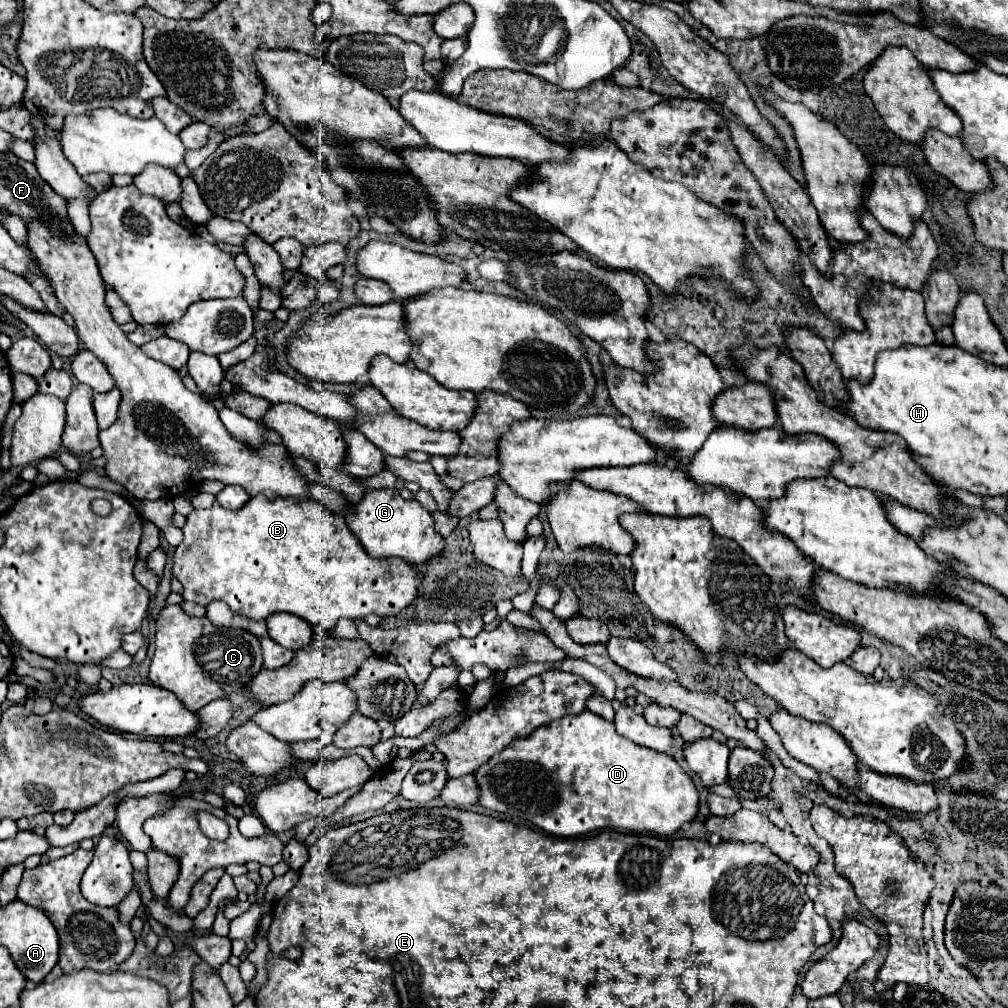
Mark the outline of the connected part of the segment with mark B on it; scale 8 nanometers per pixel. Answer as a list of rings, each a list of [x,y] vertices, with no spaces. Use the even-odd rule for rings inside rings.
[[[254,496],[246,502],[246,506],[242,506],[240,510],[226,510],[222,508],[218,502],[208,508],[208,510],[194,510],[188,520],[186,526],[182,528],[184,532],[184,540],[180,546],[176,546],[174,552],[174,576],[182,582],[184,586],[184,600],[196,602],[196,604],[210,604],[214,600],[224,600],[232,612],[240,614],[240,616],[248,616],[252,620],[266,620],[270,614],[276,612],[290,612],[300,616],[302,620],[308,620],[312,626],[322,624],[322,628],[332,630],[336,626],[336,622],[340,618],[352,618],[352,620],[362,620],[368,614],[378,614],[380,618],[384,616],[394,616],[398,612],[402,612],[406,606],[410,606],[414,602],[414,598],[418,596],[418,586],[420,586],[420,572],[414,564],[406,564],[406,560],[374,560],[372,556],[366,554],[366,550],[362,548],[362,544],[358,544],[358,538],[350,532],[350,528],[346,526],[344,518],[336,512],[330,512],[322,502],[318,502],[316,498],[306,498],[306,500],[294,500],[294,498],[274,498],[274,500],[266,500],[266,496]]]

